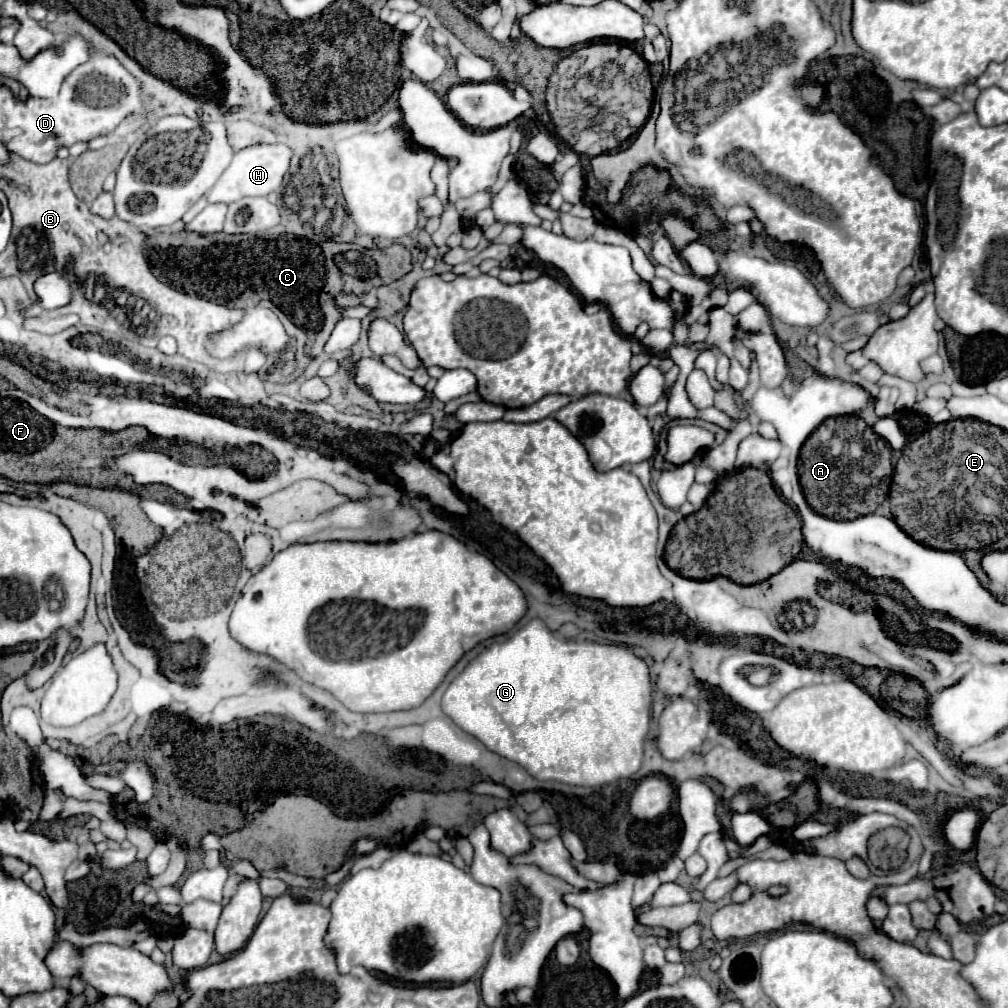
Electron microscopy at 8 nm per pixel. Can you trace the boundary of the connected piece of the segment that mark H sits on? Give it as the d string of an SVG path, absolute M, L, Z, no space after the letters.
M256 144L256 146L238 150L234 154L230 166L224 170L224 174L218 178L218 182L210 190L208 202L230 205L240 198L254 198L254 196L266 196L274 203L281 201L284 189L280 189L280 186L282 186L282 178L284 178L286 170L288 170L290 156L292 156L292 152L284 144Z

